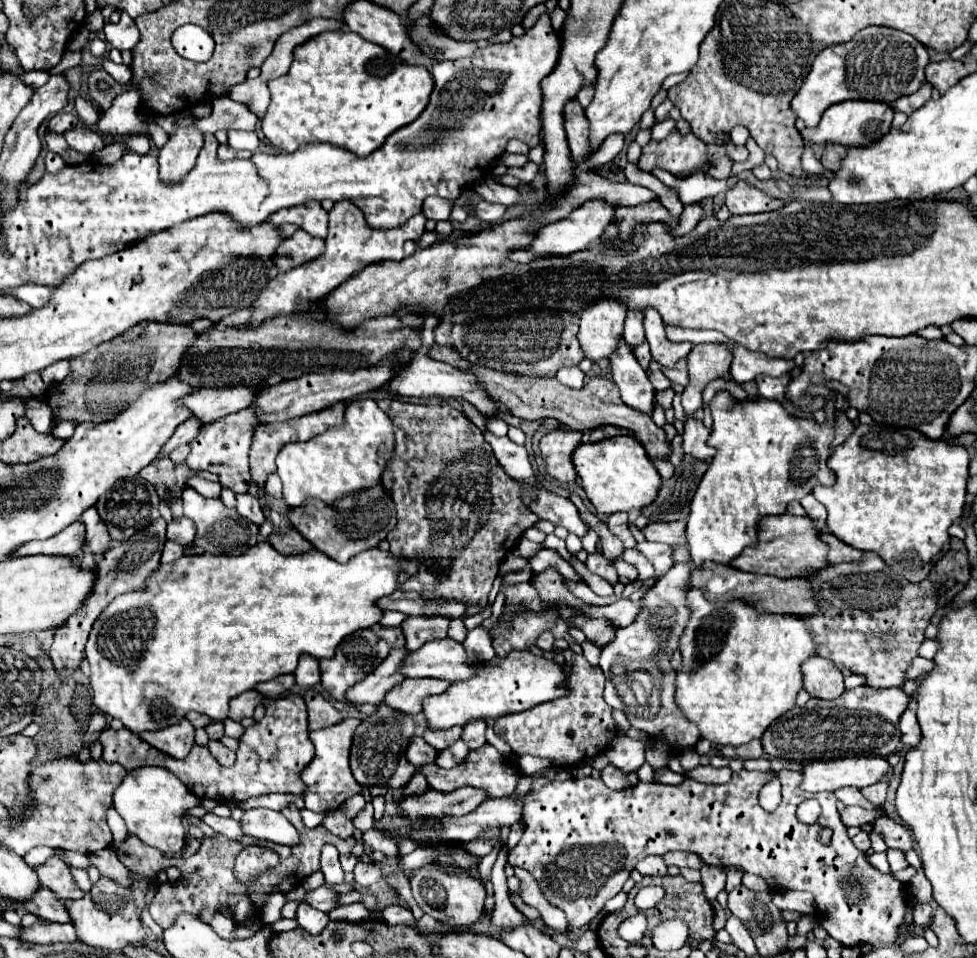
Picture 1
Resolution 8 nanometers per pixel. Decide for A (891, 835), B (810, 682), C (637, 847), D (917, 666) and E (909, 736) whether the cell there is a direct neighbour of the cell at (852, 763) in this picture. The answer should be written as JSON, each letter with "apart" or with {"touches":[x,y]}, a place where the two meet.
{"A":"apart","B":"apart","C":{"touches":[810,791]},"D":"apart","E":"apart"}

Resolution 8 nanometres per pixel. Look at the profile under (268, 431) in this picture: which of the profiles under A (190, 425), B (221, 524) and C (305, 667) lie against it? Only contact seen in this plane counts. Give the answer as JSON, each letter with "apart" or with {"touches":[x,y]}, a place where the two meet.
{"A":"apart","B":"apart","C":"apart"}

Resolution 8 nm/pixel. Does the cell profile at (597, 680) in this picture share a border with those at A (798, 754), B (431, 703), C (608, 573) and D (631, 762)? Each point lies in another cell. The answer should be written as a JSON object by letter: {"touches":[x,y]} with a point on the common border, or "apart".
{"A":"apart","B":{"touches":[538,703]},"C":"apart","D":{"touches":[610,743]}}

